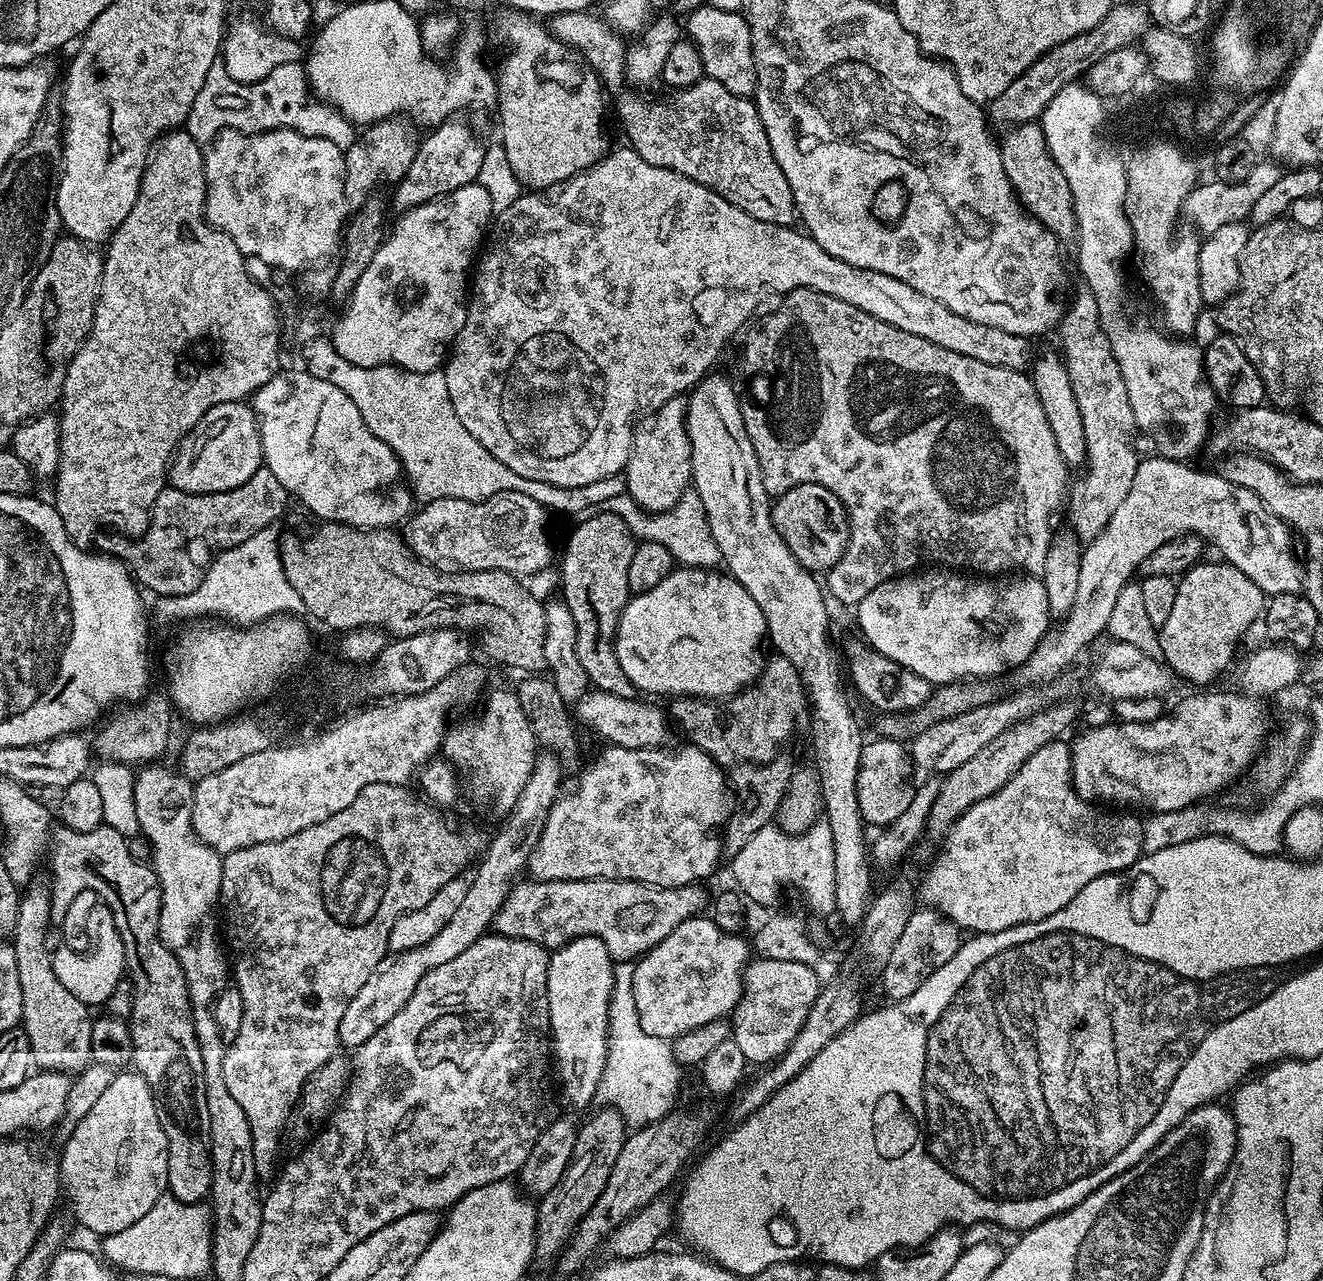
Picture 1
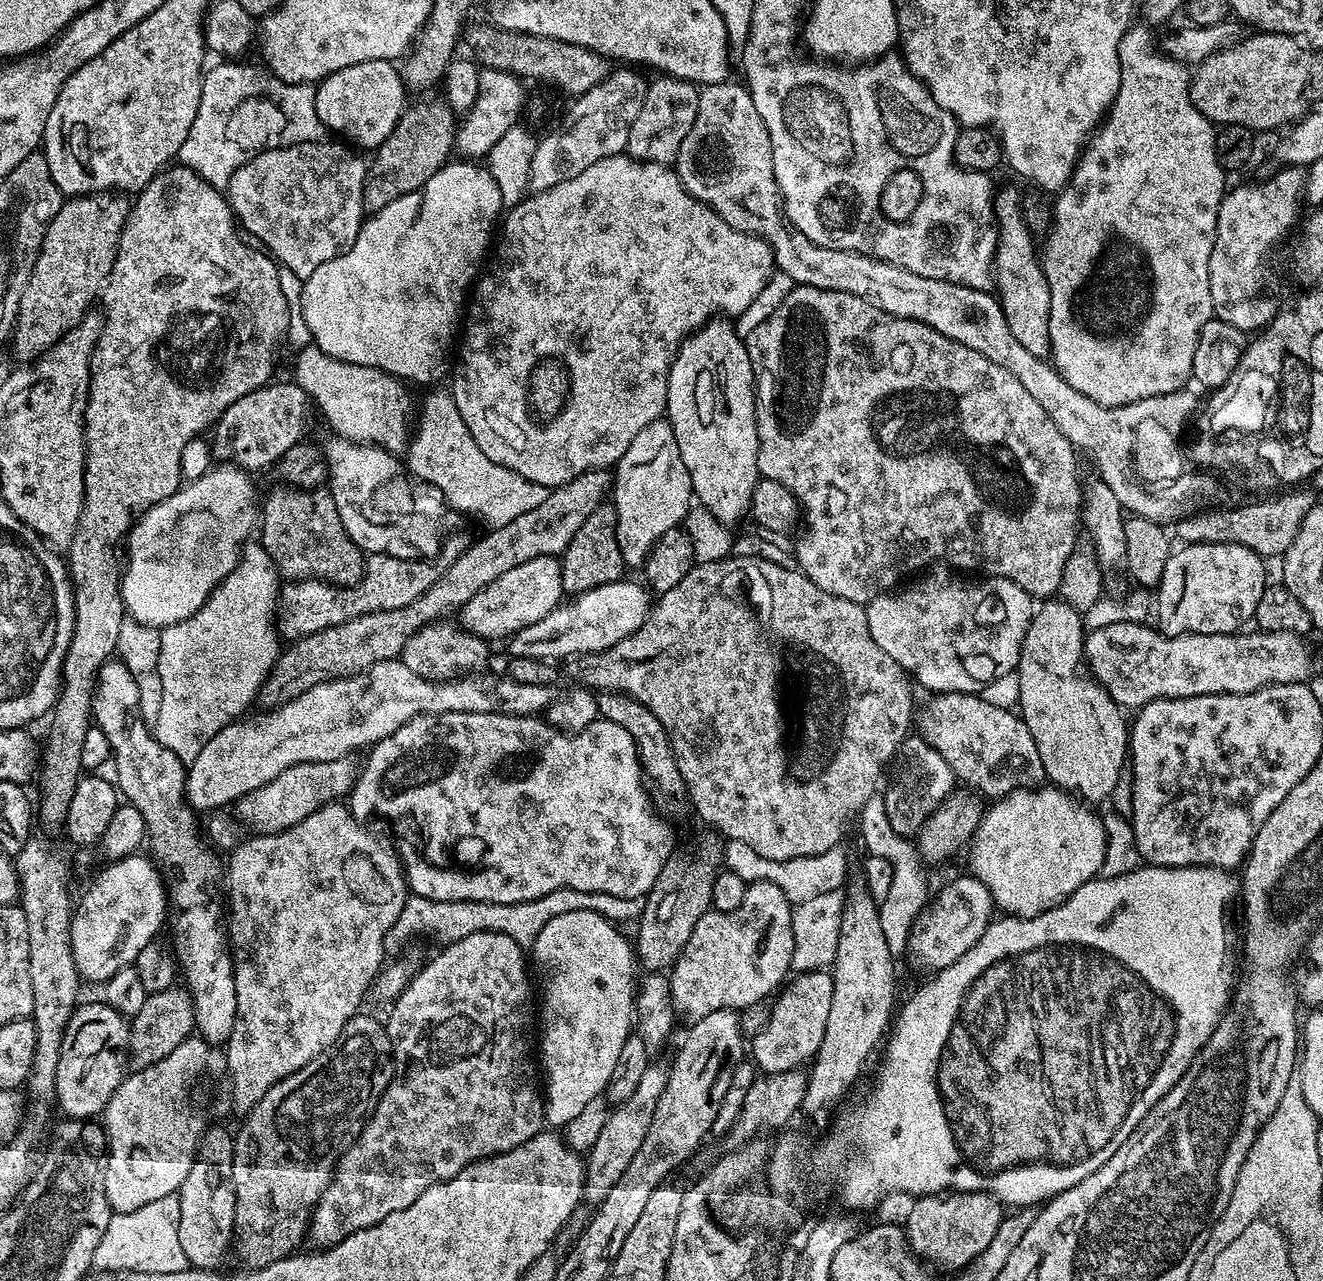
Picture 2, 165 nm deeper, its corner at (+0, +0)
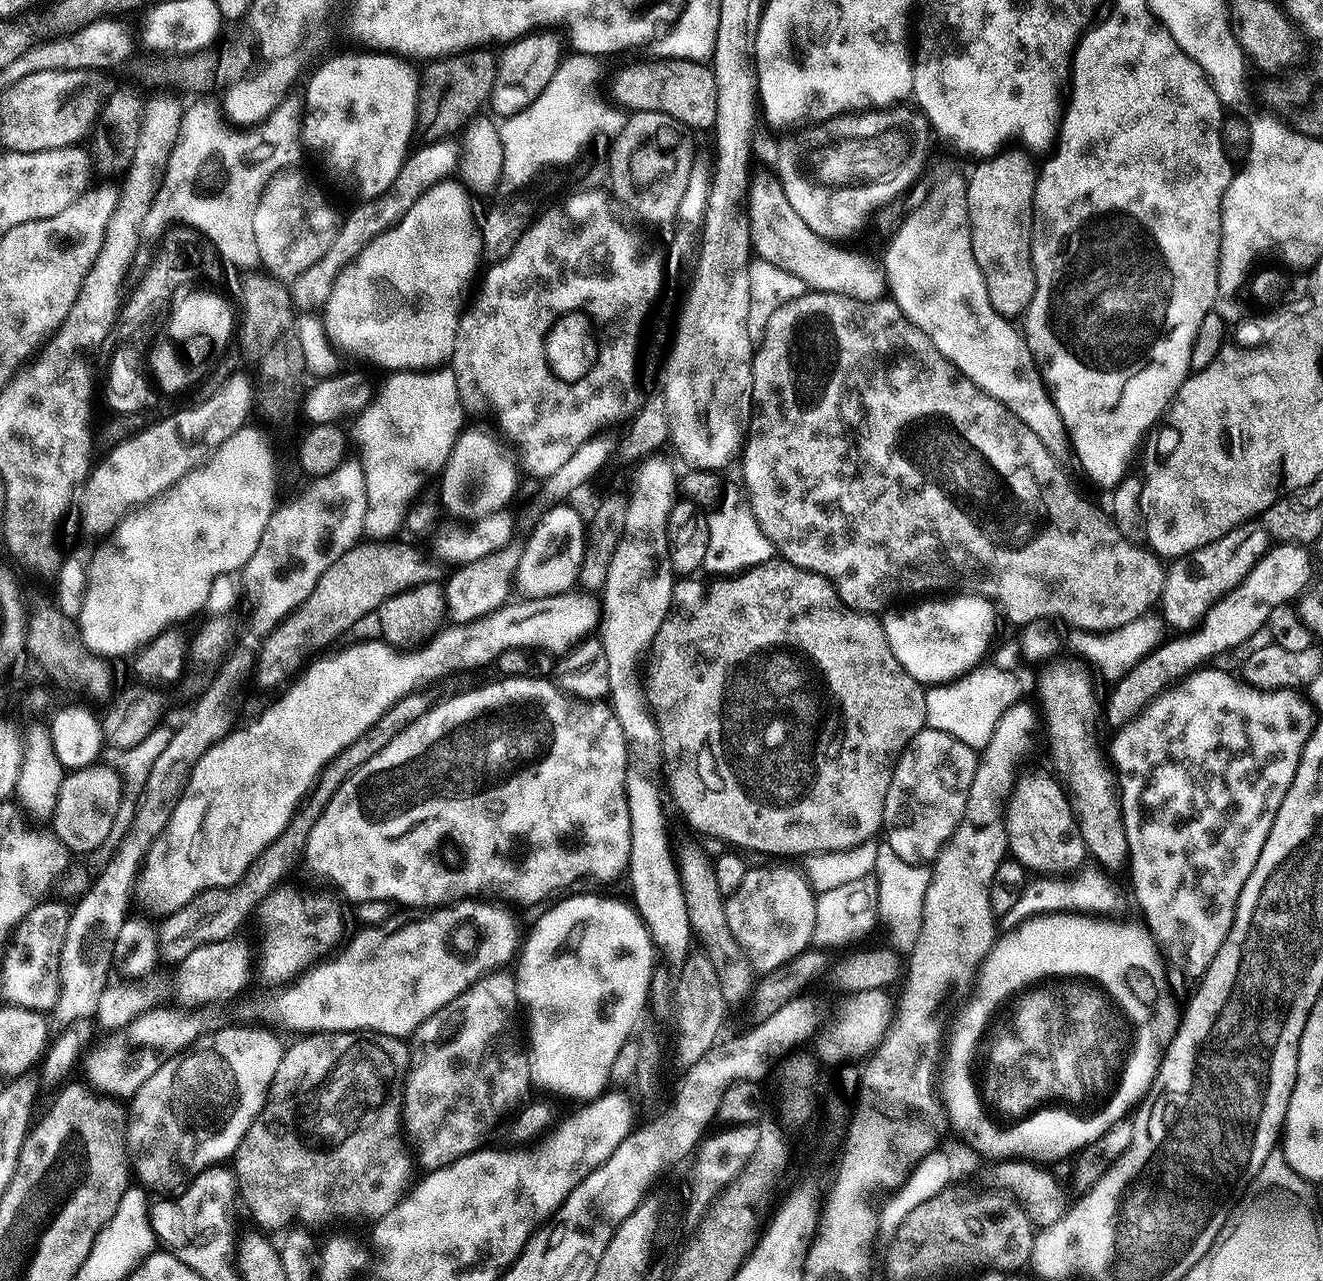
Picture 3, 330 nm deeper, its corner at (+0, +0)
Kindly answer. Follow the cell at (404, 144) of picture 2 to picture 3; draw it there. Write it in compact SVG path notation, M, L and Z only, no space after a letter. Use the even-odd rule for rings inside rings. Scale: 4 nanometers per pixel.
M469 50L453 52L451 56L442 56L423 65L419 73L420 89L416 103L416 132L424 132L424 140L435 142L455 137L464 125L481 111L480 103L487 101L492 94L492 87L496 81L497 57L491 56L488 50Z

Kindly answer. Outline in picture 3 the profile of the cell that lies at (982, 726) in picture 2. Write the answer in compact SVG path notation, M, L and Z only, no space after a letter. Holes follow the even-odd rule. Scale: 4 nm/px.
M1021 771L1004 805L1008 851L1029 873L1070 874L1085 863L1084 839L1067 792L1050 772Z

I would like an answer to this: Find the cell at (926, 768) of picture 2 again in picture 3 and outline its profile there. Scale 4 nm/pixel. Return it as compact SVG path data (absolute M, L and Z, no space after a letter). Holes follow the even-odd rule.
M925 726L906 746L896 764L894 778L890 778L890 790L886 790L884 807L884 826L882 829L886 841L902 861L910 864L931 865L944 843L954 834L962 814L966 810L966 798L970 794L970 782L974 782L974 770L978 759L977 749L958 742L942 730Z

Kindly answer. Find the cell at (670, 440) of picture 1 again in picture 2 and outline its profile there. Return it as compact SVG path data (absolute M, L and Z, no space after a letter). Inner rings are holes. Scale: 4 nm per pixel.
M666 418L645 426L614 465L610 500L616 509L616 533L622 558L629 569L639 569L666 530L683 525L684 515L694 504L690 474L678 451L672 423Z

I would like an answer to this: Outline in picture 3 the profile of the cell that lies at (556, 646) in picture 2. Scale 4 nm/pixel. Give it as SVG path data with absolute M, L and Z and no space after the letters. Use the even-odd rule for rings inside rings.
M573 590L563 592L557 596L547 596L541 600L530 600L527 598L517 599L517 604L507 602L500 608L493 610L488 616L478 617L477 620L466 621L464 623L453 623L450 627L444 626L437 631L436 635L431 637L423 646L415 650L397 650L393 645L384 643L383 639L366 640L363 642L354 642L350 644L350 648L344 649L342 652L336 652L333 656L324 656L321 660L316 660L312 665L303 669L302 676L297 675L283 689L284 693L257 718L253 724L237 727L228 733L227 736L221 738L219 742L210 746L194 766L188 778L188 784L185 785L184 791L172 808L169 824L165 826L164 832L161 833L149 848L149 852L144 857L143 863L136 876L136 885L134 891L135 903L140 903L149 917L163 918L169 916L174 910L178 910L182 906L186 906L186 902L190 902L197 894L204 892L208 888L221 888L222 886L231 886L234 882L238 882L238 878L242 878L242 874L246 874L246 870L250 866L250 862L254 862L254 858L258 858L258 854L262 854L262 850L266 850L266 846L270 846L270 842L274 842L274 838L278 838L278 834L282 834L282 830L286 830L286 822L290 822L290 818L296 812L296 807L300 805L301 800L307 796L308 791L312 789L316 779L320 777L320 772L335 758L339 752L346 750L346 746L350 746L350 742L354 742L354 738L358 738L362 734L366 734L366 730L370 730L370 726L374 726L374 722L378 722L378 718L382 718L382 714L386 714L386 710L390 710L390 706L394 706L394 702L398 702L403 696L417 691L427 680L436 680L439 676L450 672L472 672L475 668L484 668L495 665L496 659L506 650L511 648L540 648L543 652L551 652L553 654L563 654L570 648L575 648L581 640L591 637L597 631L598 625L602 619L602 604L599 599L596 600L586 593L580 592L584 590Z

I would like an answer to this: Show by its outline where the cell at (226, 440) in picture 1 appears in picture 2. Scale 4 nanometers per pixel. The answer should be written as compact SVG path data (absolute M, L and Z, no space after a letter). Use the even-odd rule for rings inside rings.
M269 382L263 388L238 398L220 416L214 425L212 452L220 462L234 464L249 474L259 468L271 469L290 450L290 446L301 443L304 436L304 415L310 409L306 393L295 382L276 384Z

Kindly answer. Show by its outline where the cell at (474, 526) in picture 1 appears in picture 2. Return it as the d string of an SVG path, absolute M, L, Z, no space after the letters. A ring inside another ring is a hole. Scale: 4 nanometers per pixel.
M455 534L449 535L435 559L403 560L402 558L369 555L364 562L364 573L357 584L341 586L327 584L325 580L293 580L279 589L278 607L275 613L274 628L285 641L300 640L318 630L350 622L362 614L374 614L386 610L398 610L410 606L448 569L450 562L464 553L466 540Z

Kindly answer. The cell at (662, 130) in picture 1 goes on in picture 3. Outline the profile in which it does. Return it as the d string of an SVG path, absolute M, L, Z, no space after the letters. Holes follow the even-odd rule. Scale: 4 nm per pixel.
M756 172L748 191L748 225L752 235L752 251L757 257L781 267L800 278L808 290L833 292L859 300L882 300L886 296L884 270L879 259L851 252L848 246L818 235L790 206L780 177L768 172Z

